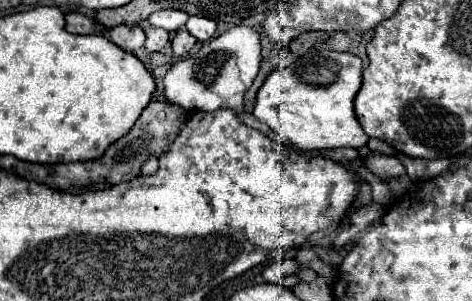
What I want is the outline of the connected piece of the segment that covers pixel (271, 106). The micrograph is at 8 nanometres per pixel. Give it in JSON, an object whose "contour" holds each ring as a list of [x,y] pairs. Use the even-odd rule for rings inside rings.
{"contour":[[[312,50],[292,66],[270,72],[258,90],[254,116],[272,126],[302,150],[314,148],[360,148],[368,142],[354,114],[354,96],[362,84],[362,60],[350,52]]]}

